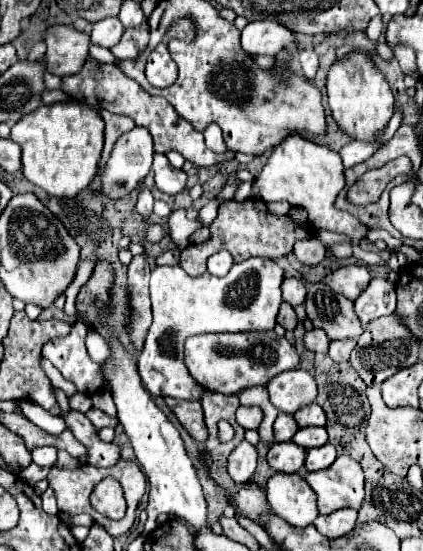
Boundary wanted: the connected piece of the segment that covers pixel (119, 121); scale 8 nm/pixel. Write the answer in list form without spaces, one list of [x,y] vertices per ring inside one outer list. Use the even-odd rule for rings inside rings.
[[[99,111],[99,115],[105,121],[105,149],[101,155],[101,163],[99,163],[99,171],[103,171],[103,163],[107,163],[107,155],[111,155],[111,147],[115,145],[115,139],[119,139],[119,135],[127,131],[131,131],[135,127],[135,121],[123,115],[115,115],[109,111]]]

